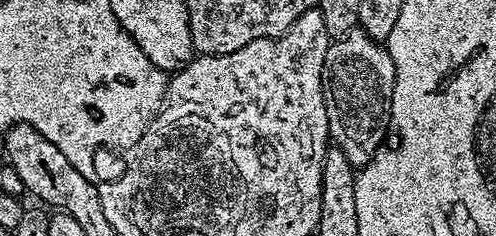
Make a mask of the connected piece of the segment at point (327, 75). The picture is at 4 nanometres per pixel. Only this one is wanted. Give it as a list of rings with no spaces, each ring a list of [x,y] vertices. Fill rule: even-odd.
[[[361,28],[352,29],[345,37],[336,38],[327,51],[327,59],[321,72],[323,103],[327,107],[327,123],[332,144],[347,155],[354,167],[365,165],[375,155],[380,145],[386,144],[389,112],[395,87],[395,63],[388,48],[382,42],[371,39]]]

